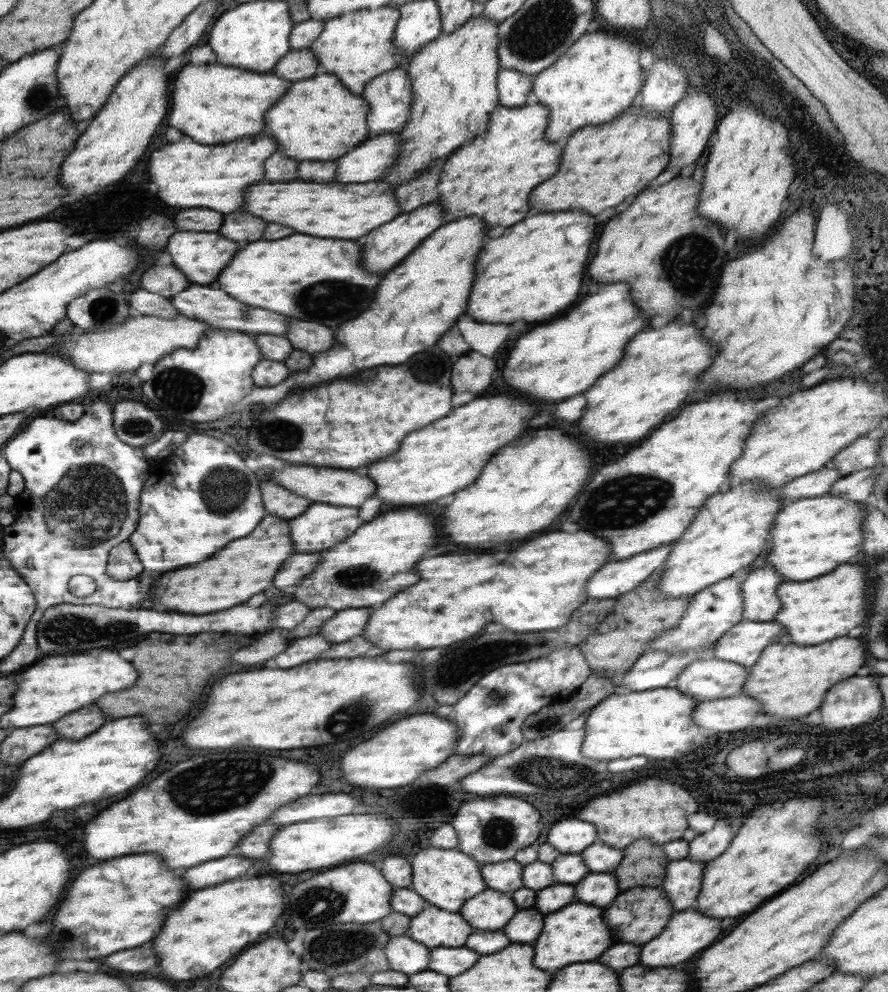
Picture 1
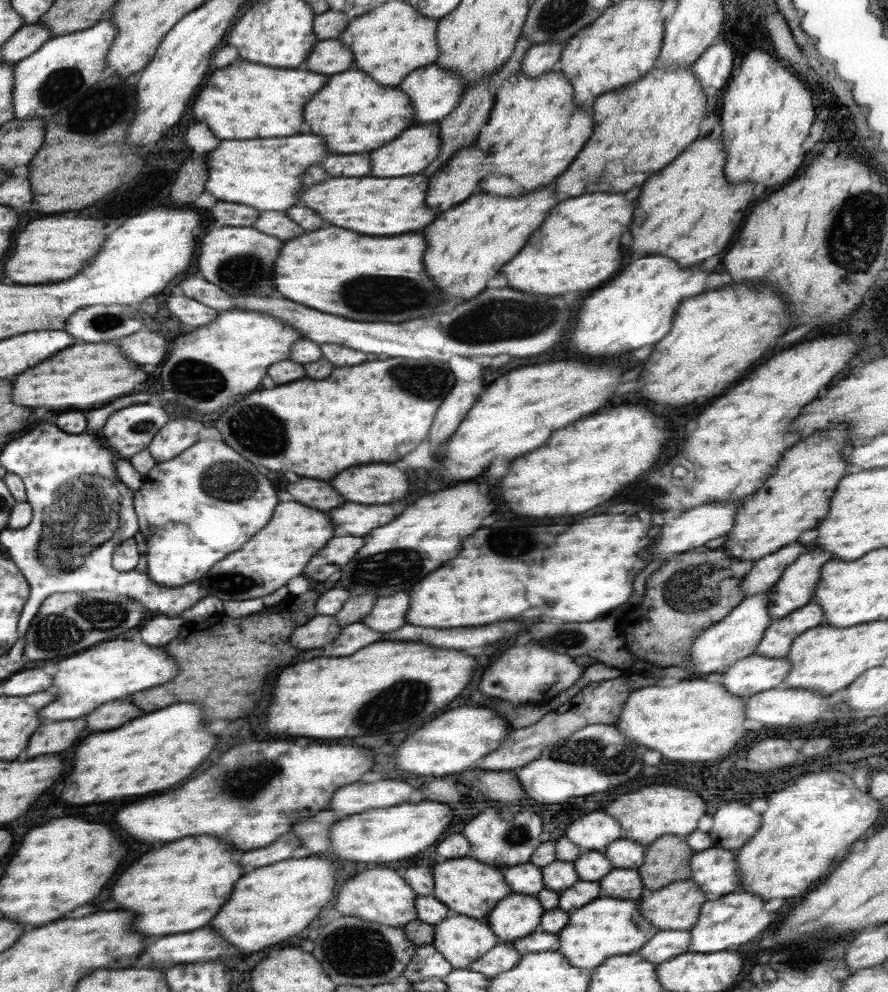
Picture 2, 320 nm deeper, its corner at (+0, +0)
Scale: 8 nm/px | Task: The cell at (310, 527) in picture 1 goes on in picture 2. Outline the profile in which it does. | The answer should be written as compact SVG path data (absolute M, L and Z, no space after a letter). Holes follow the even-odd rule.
M352 502L334 508L330 516L334 520L334 528L338 528L340 534L352 534L352 536L368 534L370 530L382 524L390 524L390 520L397 517L390 504L366 506L366 504L352 504Z

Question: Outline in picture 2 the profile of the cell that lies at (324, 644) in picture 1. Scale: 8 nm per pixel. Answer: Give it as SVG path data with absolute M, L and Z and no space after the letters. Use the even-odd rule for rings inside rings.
M364 621L347 624L341 628L336 640L332 644L322 647L322 656L352 656L352 652L382 640L383 633L371 629Z

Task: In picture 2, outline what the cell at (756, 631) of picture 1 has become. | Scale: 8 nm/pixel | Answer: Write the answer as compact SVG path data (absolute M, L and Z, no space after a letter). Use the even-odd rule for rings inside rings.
M810 601L784 618L771 620L755 653L768 658L786 658L793 640L802 632L822 624L824 619L822 607Z

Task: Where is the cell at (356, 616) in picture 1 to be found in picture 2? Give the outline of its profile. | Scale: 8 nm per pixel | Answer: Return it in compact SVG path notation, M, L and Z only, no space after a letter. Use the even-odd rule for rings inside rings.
M406 592L377 597L372 612L360 621L364 621L364 624L379 633L390 633L406 624L408 606L410 606L410 596Z

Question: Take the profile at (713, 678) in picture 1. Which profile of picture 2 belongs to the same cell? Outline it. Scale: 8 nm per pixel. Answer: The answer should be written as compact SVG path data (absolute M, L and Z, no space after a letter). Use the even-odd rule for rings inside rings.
M754 653L731 664L723 675L722 684L736 696L746 698L764 690L780 689L790 672L786 658L768 658Z

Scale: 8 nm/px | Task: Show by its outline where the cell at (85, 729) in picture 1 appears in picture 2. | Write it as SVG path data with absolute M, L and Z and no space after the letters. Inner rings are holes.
M116 700L114 704L104 704L102 708L98 708L98 712L92 712L88 726L92 732L112 730L112 728L120 728L122 724L138 716L142 716L142 710L136 704L132 704L132 700L130 702Z

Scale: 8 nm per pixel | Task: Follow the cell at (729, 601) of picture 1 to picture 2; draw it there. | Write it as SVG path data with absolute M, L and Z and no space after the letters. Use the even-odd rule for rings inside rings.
M796 541L772 554L759 558L757 562L755 561L746 578L741 580L745 596L749 597L770 590L778 582L788 565L811 547L809 544Z

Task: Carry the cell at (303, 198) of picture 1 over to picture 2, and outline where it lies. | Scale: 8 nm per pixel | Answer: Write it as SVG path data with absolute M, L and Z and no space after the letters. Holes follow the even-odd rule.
M424 174L418 176L400 176L400 178L332 178L322 184L314 184L302 192L302 206L314 208L324 220L328 220L334 226L350 228L362 234L372 234L372 236L396 236L402 232L412 232L426 228L428 224L434 222L436 212L428 208L426 204L426 190L428 190L428 178Z

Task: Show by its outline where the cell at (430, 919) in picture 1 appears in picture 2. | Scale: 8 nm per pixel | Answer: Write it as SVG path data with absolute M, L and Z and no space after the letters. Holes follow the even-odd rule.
M458 913L433 927L432 946L450 961L453 968L468 969L500 942L487 922Z

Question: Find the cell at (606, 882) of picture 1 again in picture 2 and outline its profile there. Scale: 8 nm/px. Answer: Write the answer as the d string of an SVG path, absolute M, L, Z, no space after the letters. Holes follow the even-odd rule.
M616 868L602 880L600 898L622 898L622 900L639 900L644 890L642 878L636 870Z

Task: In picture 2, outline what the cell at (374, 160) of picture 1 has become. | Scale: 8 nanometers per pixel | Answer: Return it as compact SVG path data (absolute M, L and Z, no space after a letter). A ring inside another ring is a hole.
M439 123L408 128L392 144L372 152L372 176L408 176L424 172L440 154Z

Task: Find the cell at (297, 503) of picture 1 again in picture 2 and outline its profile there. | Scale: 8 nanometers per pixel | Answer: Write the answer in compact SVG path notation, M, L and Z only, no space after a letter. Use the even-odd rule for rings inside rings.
M302 478L296 484L288 484L288 492L294 496L294 500L302 500L302 504L324 510L324 512L344 502L344 496L340 496L340 492L336 492L332 484L322 480Z

